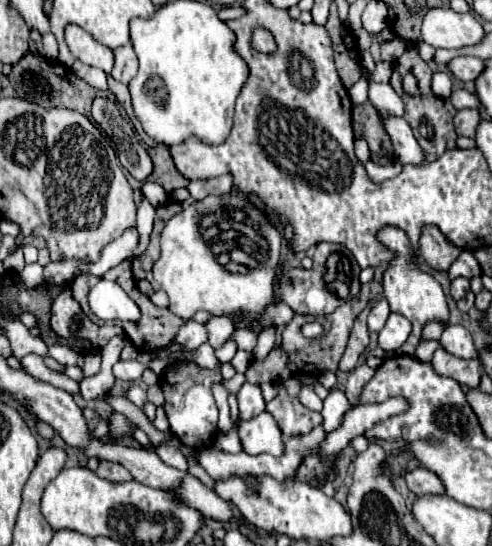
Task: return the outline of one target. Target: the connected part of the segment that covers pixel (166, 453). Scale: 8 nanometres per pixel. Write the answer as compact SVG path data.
M171 434L169 440L161 442L161 444L155 448L155 452L157 452L159 458L163 458L163 462L167 462L169 466L175 466L177 470L187 472L187 460L185 460L185 456L181 454L181 442L179 442L179 438L175 438L173 434Z

